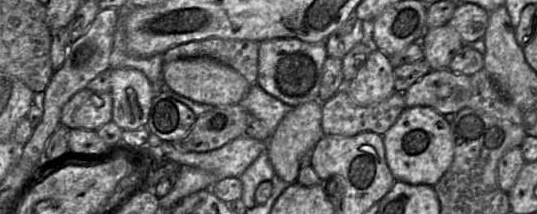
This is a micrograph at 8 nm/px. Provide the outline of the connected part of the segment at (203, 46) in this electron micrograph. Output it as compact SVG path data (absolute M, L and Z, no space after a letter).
M208 38L180 44L163 53L163 64L184 58L209 57L240 73L250 85L257 82L259 43Z

